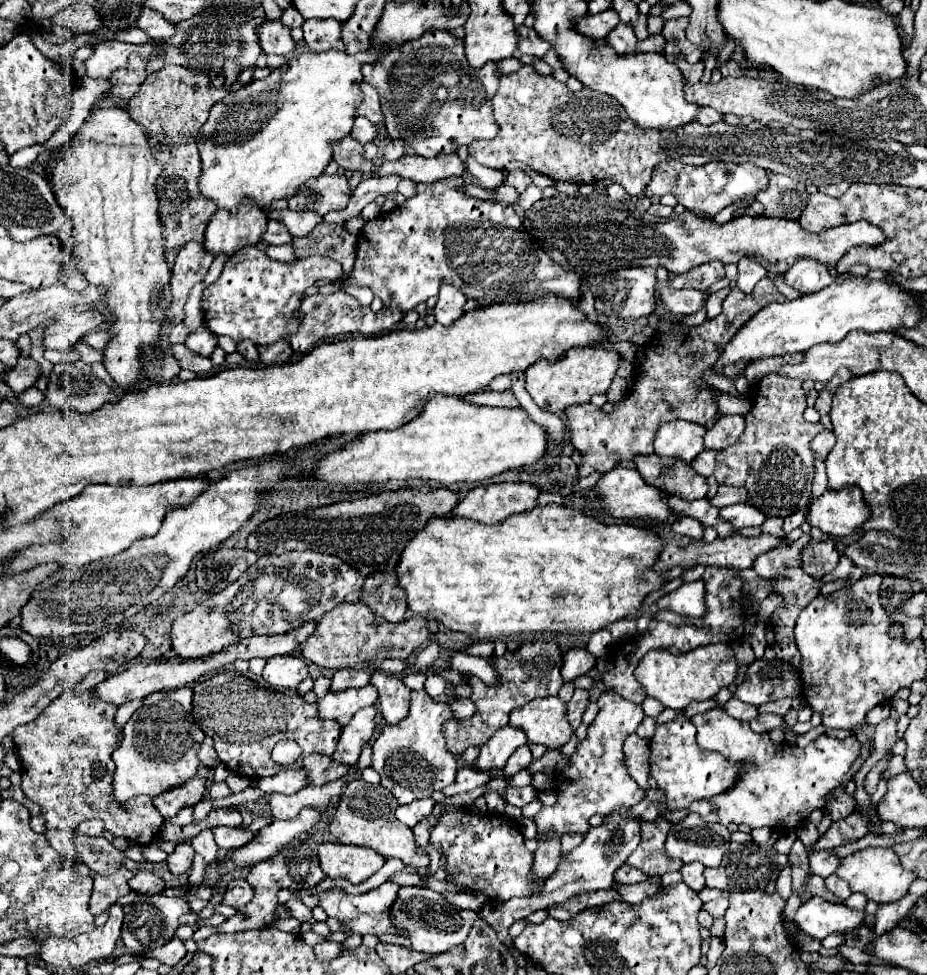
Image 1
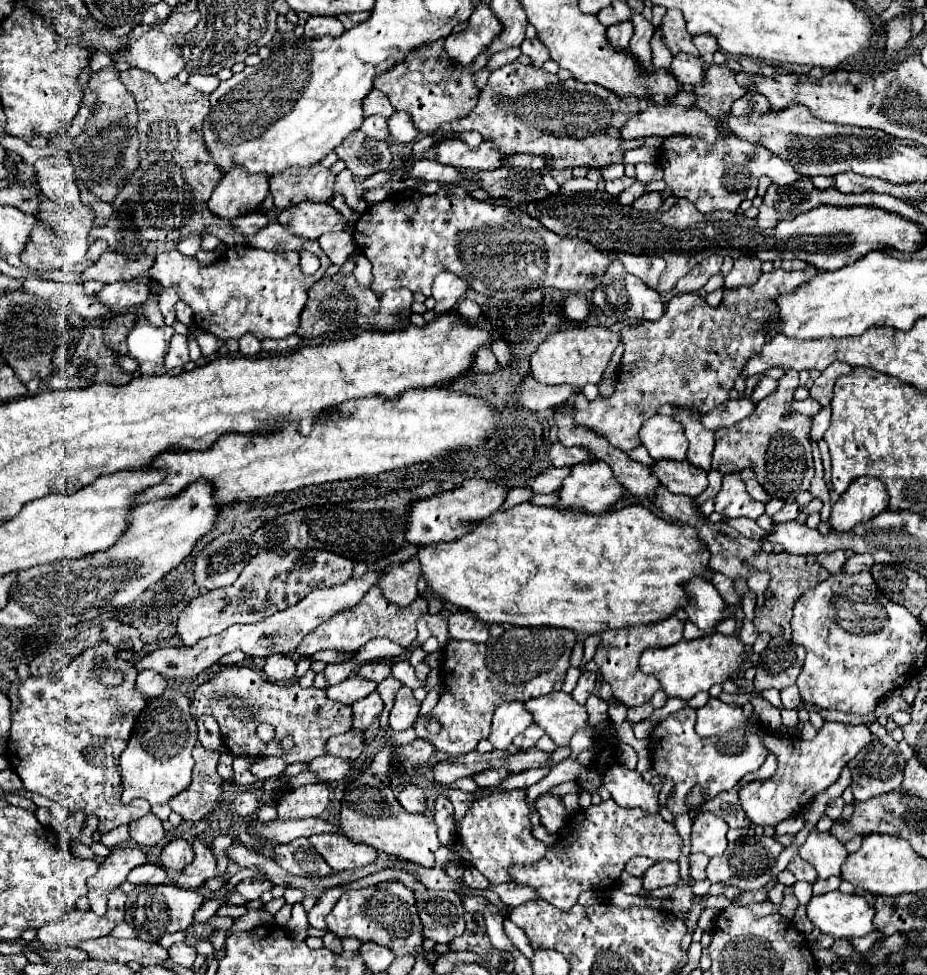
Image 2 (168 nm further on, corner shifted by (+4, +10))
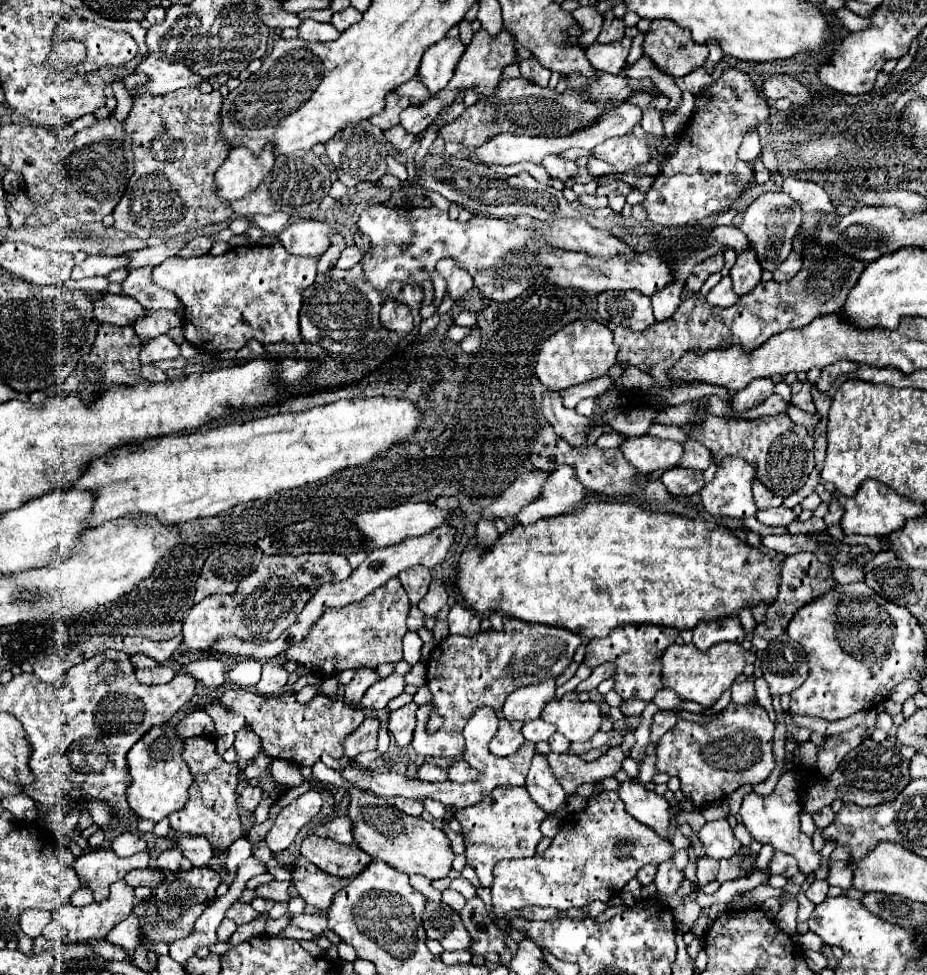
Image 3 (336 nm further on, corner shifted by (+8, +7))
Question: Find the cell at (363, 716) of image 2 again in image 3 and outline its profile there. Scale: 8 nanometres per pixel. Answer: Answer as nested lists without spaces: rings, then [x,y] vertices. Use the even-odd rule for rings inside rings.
[[[389,675],[385,679],[379,679],[375,685],[371,685],[371,689],[365,693],[365,697],[361,699],[361,707],[365,711],[379,711],[385,709],[387,703],[401,695],[405,687],[405,681],[401,675]]]

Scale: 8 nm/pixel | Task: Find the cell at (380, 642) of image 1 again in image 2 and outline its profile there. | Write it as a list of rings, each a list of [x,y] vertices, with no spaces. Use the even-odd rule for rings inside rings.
[[[373,586],[373,590],[369,590],[369,594],[365,594],[365,598],[357,604],[357,610],[351,610],[349,614],[337,614],[333,618],[329,618],[329,622],[317,626],[317,630],[313,630],[311,634],[307,634],[303,638],[303,642],[297,646],[297,654],[299,656],[313,656],[319,650],[337,650],[337,652],[353,652],[357,654],[361,646],[365,646],[371,638],[389,638],[391,642],[409,648],[413,644],[413,640],[417,638],[417,620],[427,614],[427,602],[425,598],[417,598],[415,602],[411,602],[409,606],[401,608],[391,604],[385,596],[383,590],[379,586]]]

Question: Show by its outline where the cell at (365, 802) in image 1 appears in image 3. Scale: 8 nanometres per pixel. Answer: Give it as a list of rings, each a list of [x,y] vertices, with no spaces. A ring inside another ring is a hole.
[[[357,787],[349,791],[347,817],[353,825],[355,843],[373,859],[383,859],[387,865],[407,875],[421,873],[431,881],[449,875],[453,861],[451,843],[441,829],[433,827],[431,821],[425,821],[421,817],[409,817],[401,813],[395,805],[391,805],[391,799],[361,791]]]

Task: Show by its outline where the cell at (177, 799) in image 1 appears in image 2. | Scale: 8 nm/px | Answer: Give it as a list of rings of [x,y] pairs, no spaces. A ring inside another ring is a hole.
[[[195,744],[193,758],[195,765],[191,786],[169,802],[171,810],[183,820],[203,820],[213,814],[219,808],[223,794],[223,778],[217,772],[219,754],[205,750],[203,744]]]

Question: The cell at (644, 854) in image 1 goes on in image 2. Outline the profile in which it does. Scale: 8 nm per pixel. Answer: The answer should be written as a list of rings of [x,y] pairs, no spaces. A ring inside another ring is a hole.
[[[605,800],[599,806],[589,806],[571,816],[567,826],[559,832],[559,844],[563,856],[557,856],[549,846],[545,856],[531,866],[511,866],[509,876],[515,884],[531,886],[541,900],[567,912],[577,904],[577,898],[585,890],[603,890],[617,884],[625,864],[635,856],[647,856],[655,862],[677,860],[681,852],[681,838],[673,824],[665,822],[659,814],[649,816],[637,808],[621,808],[613,800]]]

